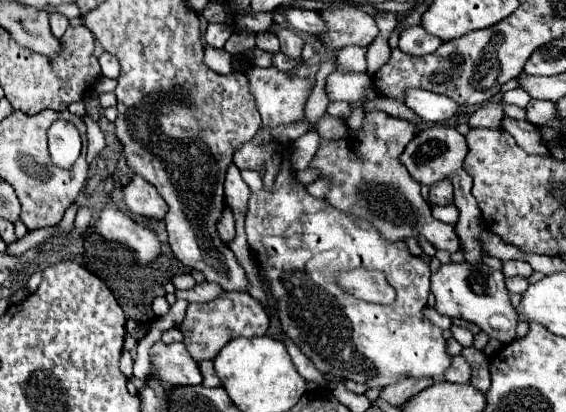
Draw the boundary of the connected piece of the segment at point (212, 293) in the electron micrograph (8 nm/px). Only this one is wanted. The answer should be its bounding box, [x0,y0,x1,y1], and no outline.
[176,283,222,303]

